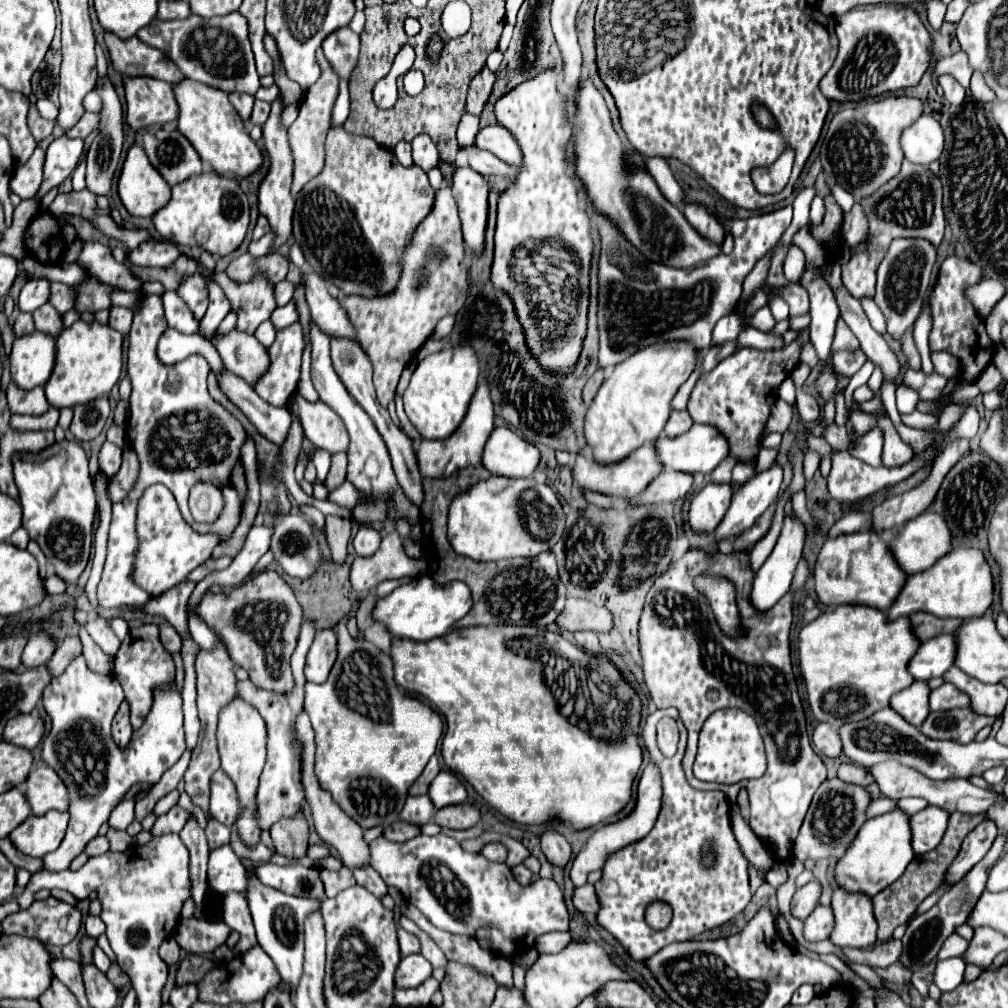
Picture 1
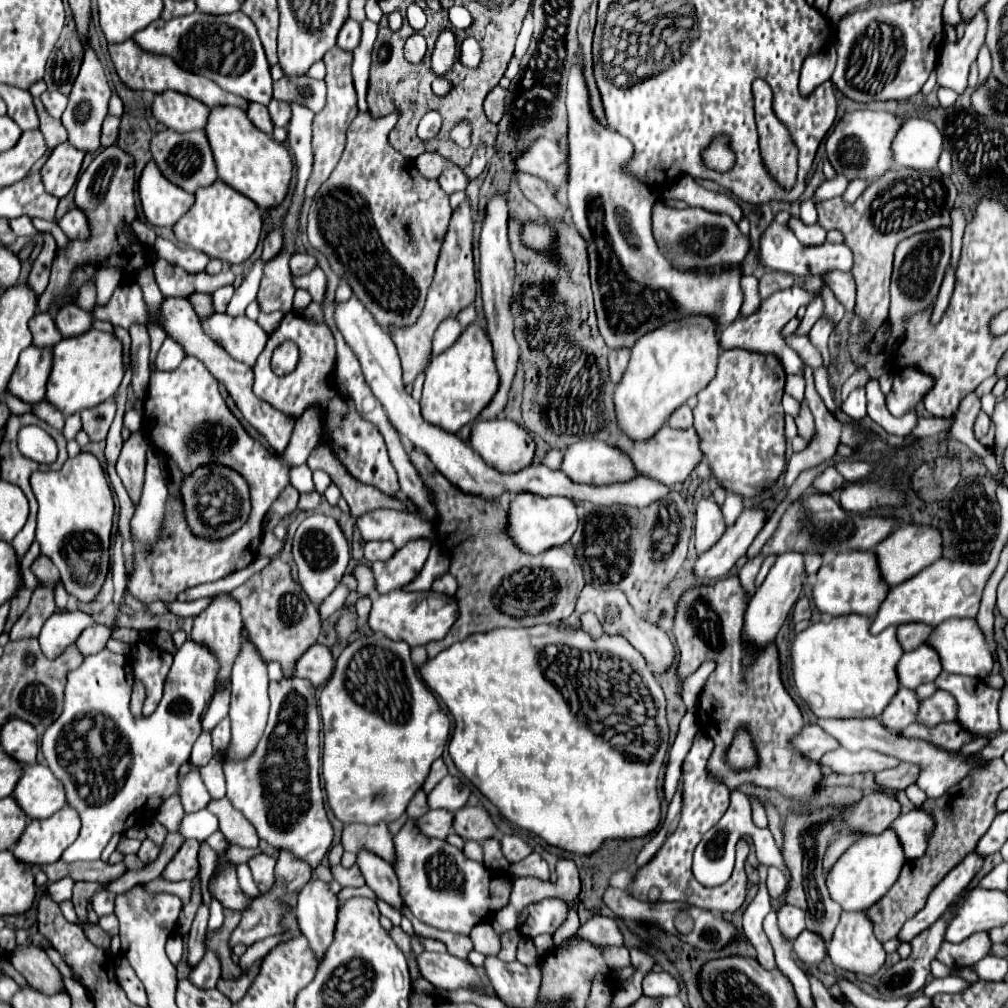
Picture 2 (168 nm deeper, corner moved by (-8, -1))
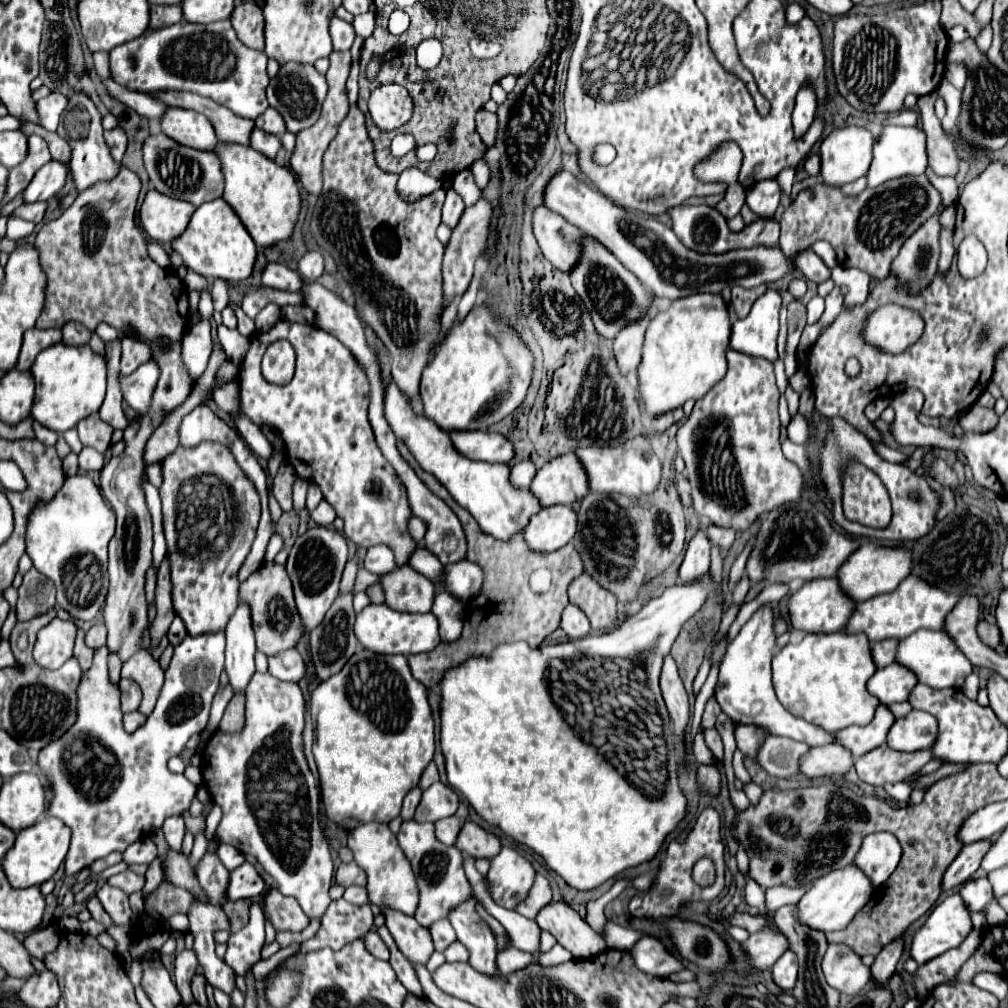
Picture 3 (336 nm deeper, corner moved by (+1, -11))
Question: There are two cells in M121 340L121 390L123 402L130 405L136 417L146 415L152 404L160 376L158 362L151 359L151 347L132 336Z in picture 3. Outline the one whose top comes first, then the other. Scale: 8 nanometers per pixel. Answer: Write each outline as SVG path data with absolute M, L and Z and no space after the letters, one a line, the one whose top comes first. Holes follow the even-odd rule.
M122 336L121 340L121 376L129 376L138 370L138 366L151 358L151 347L132 336Z
M154 359L142 363L132 375L121 376L120 384L123 394L123 402L130 405L136 413L136 417L146 415L152 404L154 389L160 376L158 362Z

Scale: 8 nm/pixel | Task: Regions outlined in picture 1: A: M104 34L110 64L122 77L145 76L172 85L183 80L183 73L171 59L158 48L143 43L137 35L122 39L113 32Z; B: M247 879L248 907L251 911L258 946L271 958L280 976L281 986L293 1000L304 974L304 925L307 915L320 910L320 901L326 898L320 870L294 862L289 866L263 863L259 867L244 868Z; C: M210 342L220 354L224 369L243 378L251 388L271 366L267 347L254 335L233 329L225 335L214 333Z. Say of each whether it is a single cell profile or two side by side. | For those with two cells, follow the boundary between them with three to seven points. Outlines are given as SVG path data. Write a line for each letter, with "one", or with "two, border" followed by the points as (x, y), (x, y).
A: one
B: two, border (256, 868), (255, 874), (262, 883), (291, 895), (310, 896), (319, 901)
C: one

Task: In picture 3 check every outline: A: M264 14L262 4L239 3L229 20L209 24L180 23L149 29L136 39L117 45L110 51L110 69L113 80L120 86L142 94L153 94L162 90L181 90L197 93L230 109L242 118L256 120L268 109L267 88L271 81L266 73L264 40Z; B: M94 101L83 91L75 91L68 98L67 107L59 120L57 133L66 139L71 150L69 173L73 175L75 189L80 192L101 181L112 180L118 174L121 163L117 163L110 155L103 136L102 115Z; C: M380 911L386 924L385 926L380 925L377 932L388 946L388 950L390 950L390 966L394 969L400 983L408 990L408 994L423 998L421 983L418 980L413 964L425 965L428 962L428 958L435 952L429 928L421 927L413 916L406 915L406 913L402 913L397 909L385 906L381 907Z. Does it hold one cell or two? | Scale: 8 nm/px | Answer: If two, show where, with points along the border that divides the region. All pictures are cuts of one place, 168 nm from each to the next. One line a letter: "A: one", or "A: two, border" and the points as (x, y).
A: two, border (230, 20), (237, 38), (243, 44), (264, 52)
B: one
C: two, border (385, 926), (397, 948), (412, 964)

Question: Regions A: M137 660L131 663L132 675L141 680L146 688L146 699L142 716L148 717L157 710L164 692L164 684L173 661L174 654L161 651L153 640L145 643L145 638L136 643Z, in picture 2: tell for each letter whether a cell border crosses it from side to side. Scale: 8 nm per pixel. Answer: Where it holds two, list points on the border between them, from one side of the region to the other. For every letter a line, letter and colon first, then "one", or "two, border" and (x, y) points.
A: one

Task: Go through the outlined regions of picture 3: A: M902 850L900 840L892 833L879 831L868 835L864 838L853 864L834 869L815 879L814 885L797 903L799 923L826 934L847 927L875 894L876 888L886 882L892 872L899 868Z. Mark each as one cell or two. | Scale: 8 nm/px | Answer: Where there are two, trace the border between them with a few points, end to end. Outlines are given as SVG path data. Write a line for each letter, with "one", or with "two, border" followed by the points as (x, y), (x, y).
A: two, border (852, 864), (855, 864), (867, 874), (877, 887)

